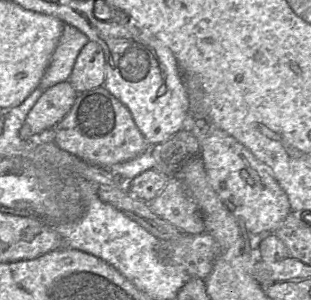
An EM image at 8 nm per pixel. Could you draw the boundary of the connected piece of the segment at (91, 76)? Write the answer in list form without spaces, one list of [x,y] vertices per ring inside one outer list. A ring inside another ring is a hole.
[[[89,41],[81,49],[68,81],[77,93],[104,85],[105,56],[102,48],[96,42]]]

